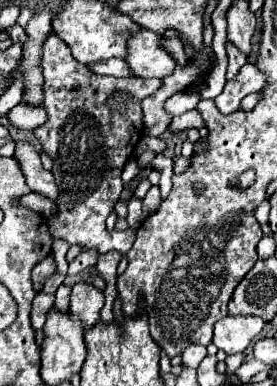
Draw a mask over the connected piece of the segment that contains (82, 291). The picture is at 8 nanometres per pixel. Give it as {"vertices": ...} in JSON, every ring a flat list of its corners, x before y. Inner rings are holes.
{"vertices":[[78,282,72,286,70,312,78,312,80,320,86,326,94,326,98,322,102,306,104,306,104,294,96,286,88,282]]}

